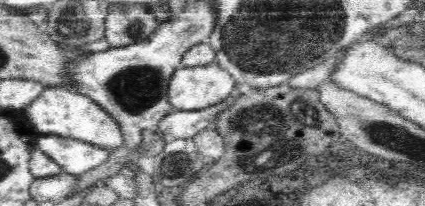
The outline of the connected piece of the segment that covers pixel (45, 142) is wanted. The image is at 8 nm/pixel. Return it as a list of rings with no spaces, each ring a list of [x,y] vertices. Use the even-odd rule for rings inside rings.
[[[44,134],[36,143],[58,163],[63,172],[84,174],[100,165],[106,164],[114,149],[110,146],[94,144],[73,137],[60,137]]]

